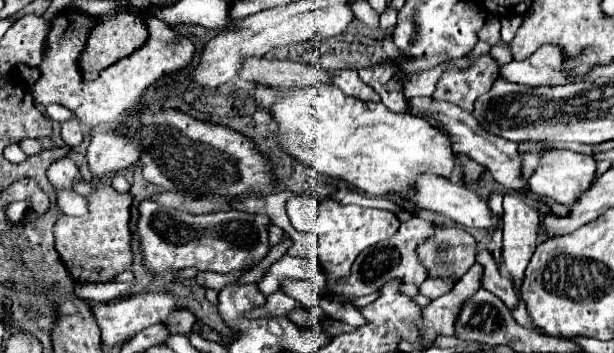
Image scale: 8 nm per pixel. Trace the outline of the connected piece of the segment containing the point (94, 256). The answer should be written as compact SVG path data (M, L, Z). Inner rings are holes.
M95 183L95 193L87 197L89 201L89 215L87 217L59 217L53 235L55 235L55 249L61 255L63 265L69 269L75 281L113 281L113 277L121 271L131 267L131 235L129 235L129 203L131 195L117 193L113 187Z

